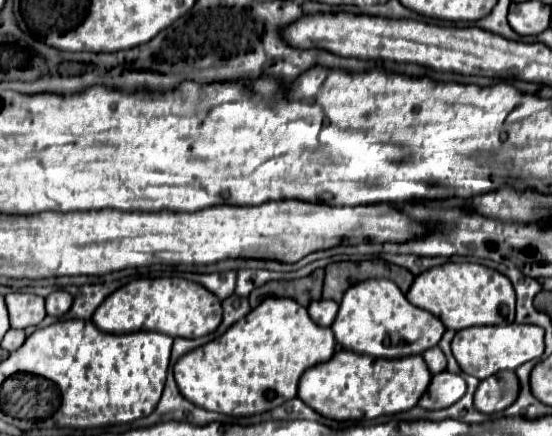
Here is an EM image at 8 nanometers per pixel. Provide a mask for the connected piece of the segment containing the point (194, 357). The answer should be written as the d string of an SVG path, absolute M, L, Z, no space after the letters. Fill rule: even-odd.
M266 298L220 338L184 354L174 364L174 378L184 398L204 410L252 416L292 400L304 370L330 360L334 348L332 330L312 322L304 306L292 298Z

